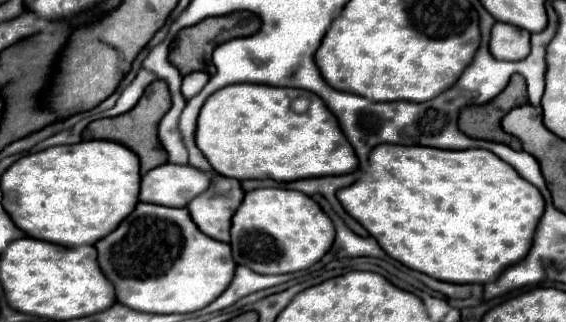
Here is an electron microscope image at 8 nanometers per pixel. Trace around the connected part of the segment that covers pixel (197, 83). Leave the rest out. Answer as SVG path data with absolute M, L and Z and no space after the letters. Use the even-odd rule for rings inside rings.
M191 72L183 78L183 84L181 84L181 94L185 100L193 98L195 94L201 92L201 88L207 84L209 76L205 72Z

